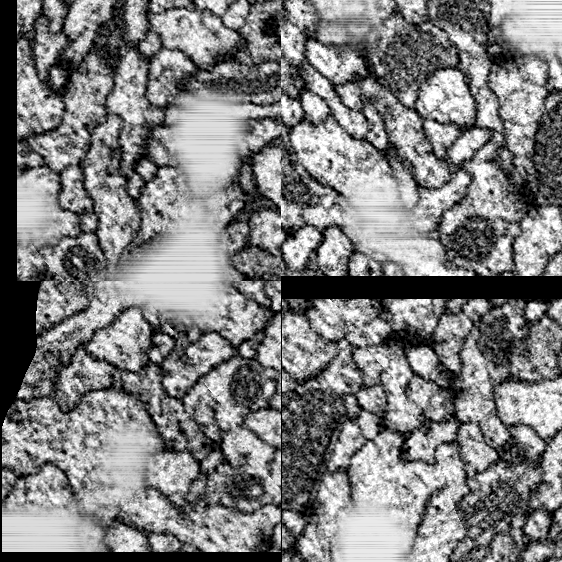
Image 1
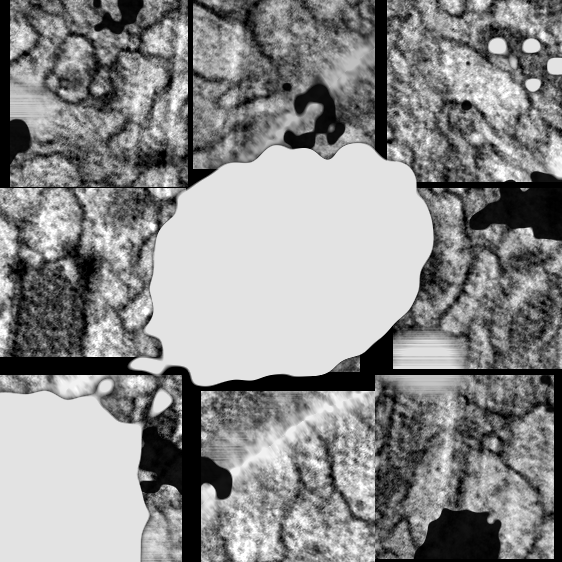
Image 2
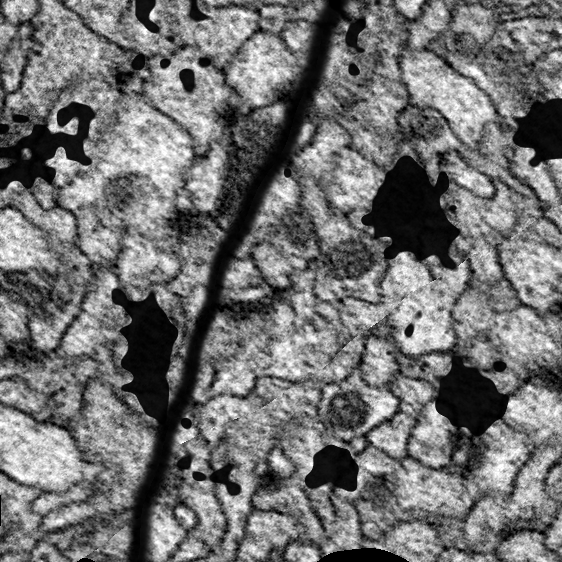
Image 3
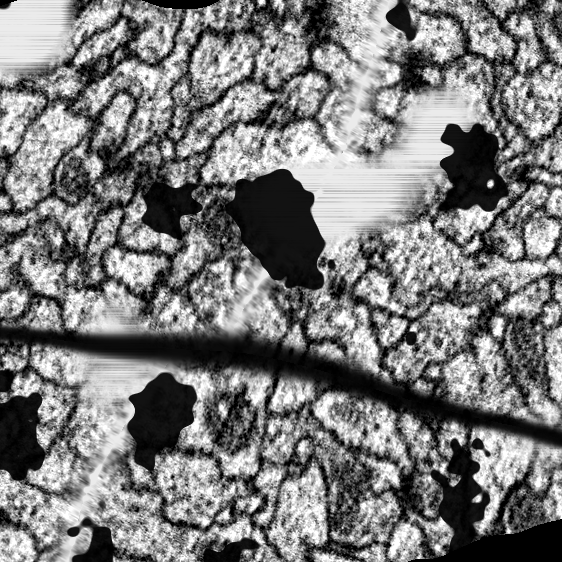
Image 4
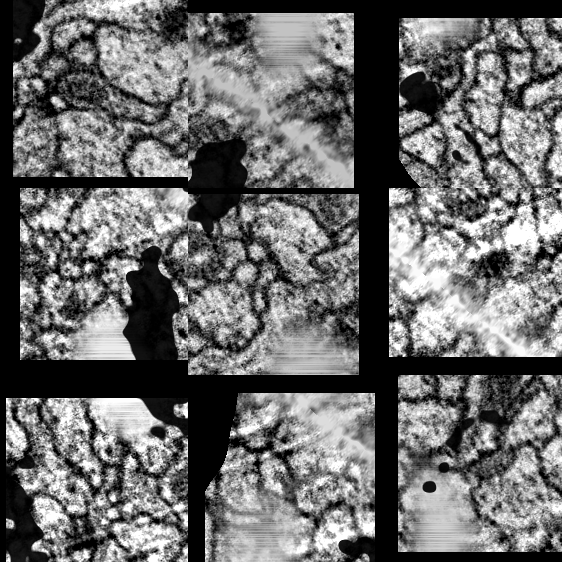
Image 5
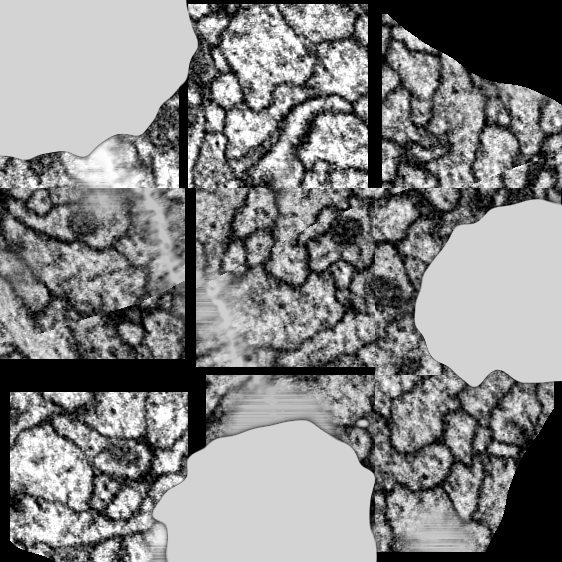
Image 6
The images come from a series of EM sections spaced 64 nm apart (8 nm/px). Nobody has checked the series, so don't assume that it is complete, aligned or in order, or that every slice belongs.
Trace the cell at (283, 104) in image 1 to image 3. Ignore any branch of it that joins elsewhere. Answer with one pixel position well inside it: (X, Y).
(497, 148)

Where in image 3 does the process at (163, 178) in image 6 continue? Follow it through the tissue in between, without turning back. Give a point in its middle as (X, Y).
(142, 160)

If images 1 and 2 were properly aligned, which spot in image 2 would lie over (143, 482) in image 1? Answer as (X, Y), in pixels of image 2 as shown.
(278, 523)

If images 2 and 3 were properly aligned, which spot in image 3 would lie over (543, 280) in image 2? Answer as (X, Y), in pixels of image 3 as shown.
(164, 299)

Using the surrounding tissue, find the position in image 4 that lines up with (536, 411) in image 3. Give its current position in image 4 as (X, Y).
(355, 24)

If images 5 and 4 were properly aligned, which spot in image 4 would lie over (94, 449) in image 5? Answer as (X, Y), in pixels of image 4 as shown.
(198, 116)

